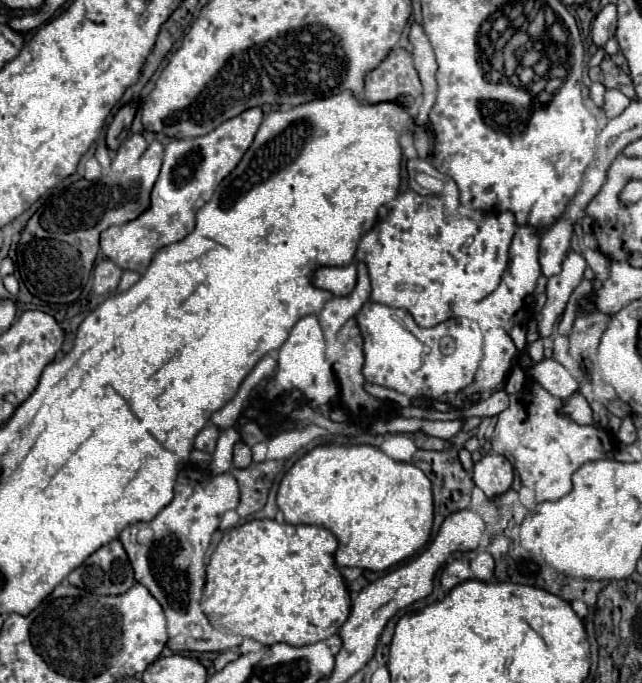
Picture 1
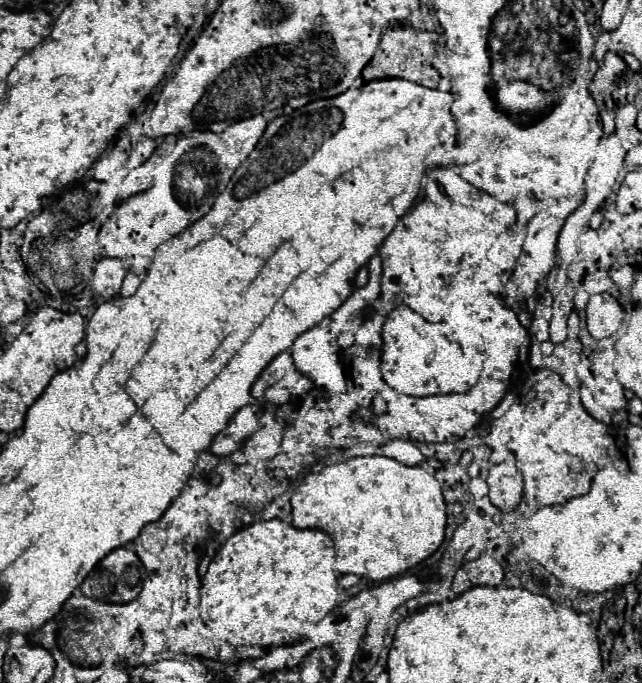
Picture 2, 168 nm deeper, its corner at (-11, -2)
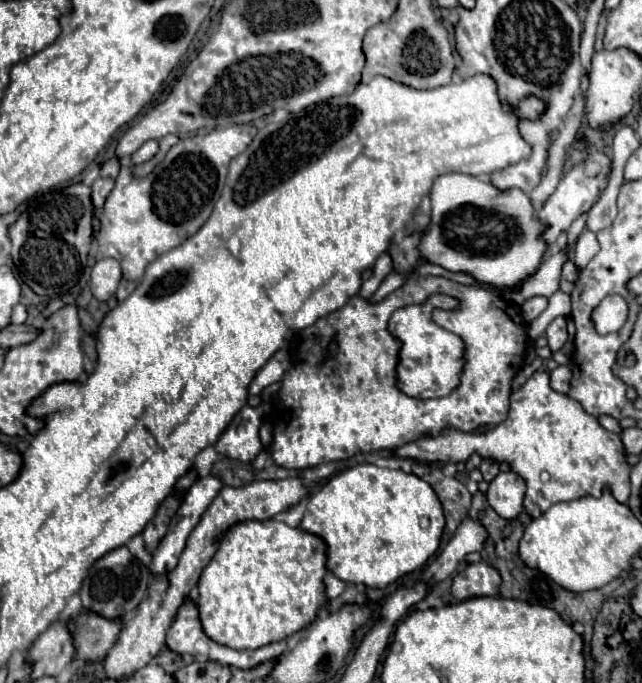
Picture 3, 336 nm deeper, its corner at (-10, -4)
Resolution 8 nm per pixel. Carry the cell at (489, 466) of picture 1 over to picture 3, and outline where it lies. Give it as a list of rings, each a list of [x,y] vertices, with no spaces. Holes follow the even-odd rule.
[[[503,471],[489,483],[487,501],[503,519],[515,519],[523,511],[523,497],[525,481],[513,471]]]

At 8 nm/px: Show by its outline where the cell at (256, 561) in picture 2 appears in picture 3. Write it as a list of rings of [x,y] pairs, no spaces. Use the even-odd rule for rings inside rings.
[[[267,519],[267,521],[243,521],[243,523],[237,523],[235,527],[231,527],[221,543],[219,543],[219,549],[217,553],[213,555],[211,563],[203,569],[201,573],[201,579],[199,579],[199,617],[201,617],[201,623],[203,623],[203,631],[217,643],[221,645],[227,645],[231,649],[259,649],[263,645],[269,645],[269,643],[275,643],[275,641],[283,641],[287,639],[289,635],[305,629],[307,625],[311,625],[317,617],[317,611],[321,607],[325,607],[327,603],[327,595],[325,595],[325,575],[327,575],[327,543],[317,537],[317,535],[311,535],[299,527],[289,527],[287,523],[283,521],[277,521],[277,519]]]

